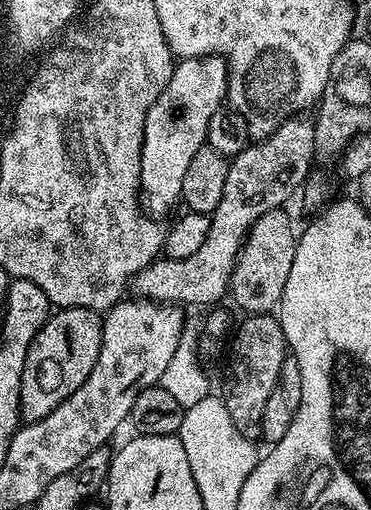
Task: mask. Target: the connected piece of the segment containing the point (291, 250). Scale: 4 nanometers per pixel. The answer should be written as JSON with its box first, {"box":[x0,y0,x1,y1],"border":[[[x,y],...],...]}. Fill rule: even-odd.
{"box":[229,208,298,314],"border":[[[284,208],[269,210],[259,217],[243,243],[239,259],[235,263],[229,288],[231,297],[248,314],[268,314],[272,312],[284,295],[285,284],[293,265],[298,243],[297,229]]]}

